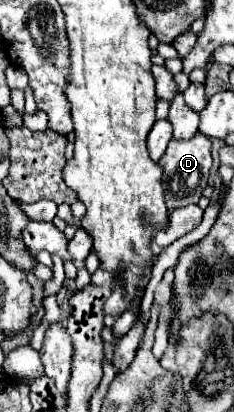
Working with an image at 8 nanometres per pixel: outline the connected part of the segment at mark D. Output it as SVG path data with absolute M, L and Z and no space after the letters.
M196 134L194 138L180 142L180 140L170 140L164 156L160 158L160 166L164 170L164 190L166 190L166 206L170 212L174 212L176 208L188 206L188 204L198 204L202 190L208 186L208 176L210 176L210 168L212 168L212 154L210 154L210 138L206 138L204 134Z

